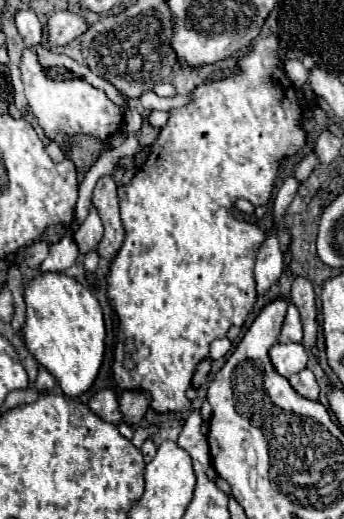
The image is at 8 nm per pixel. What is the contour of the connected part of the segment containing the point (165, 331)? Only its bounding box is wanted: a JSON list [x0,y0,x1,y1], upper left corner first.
[107,35,307,411]

